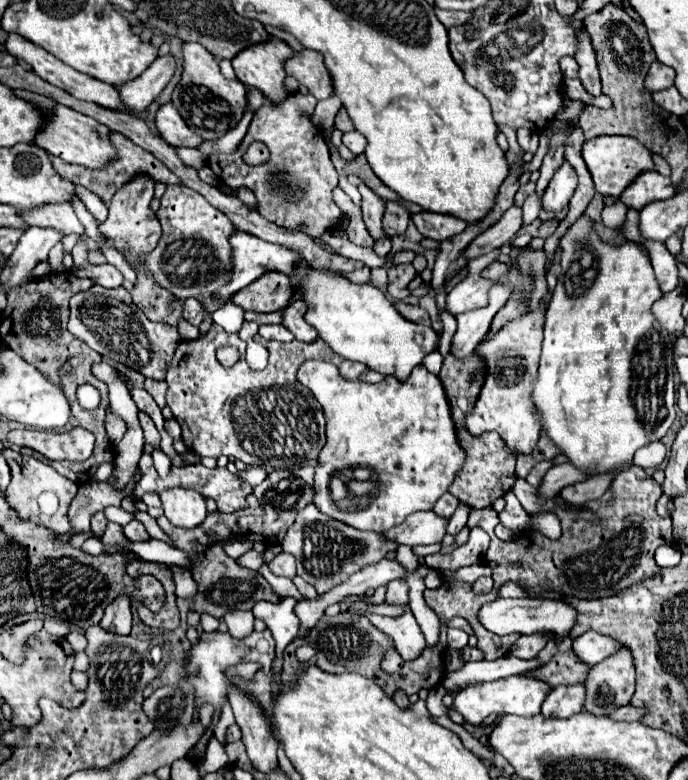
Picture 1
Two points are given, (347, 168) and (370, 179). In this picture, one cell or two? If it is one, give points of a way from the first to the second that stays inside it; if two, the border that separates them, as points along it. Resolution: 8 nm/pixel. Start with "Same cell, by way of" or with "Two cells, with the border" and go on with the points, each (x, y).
Same cell, by way of (359, 168)

